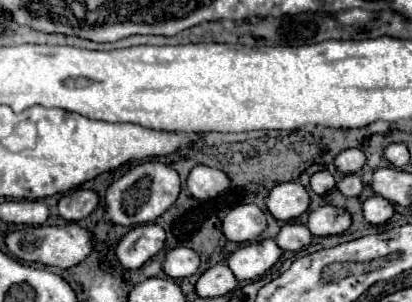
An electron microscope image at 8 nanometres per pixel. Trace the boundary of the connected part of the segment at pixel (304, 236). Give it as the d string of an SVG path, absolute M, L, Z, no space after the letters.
M285 223L277 235L277 245L283 249L283 251L299 251L301 247L309 245L311 241L311 233L305 225L299 225L299 223Z

